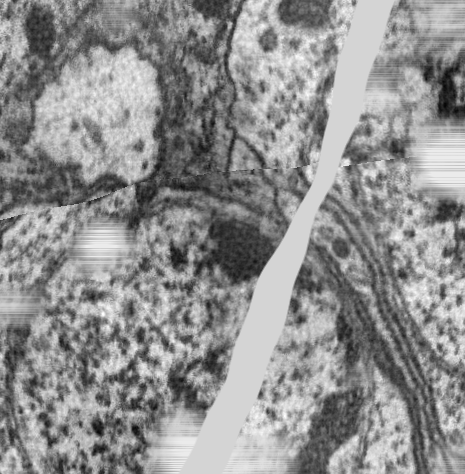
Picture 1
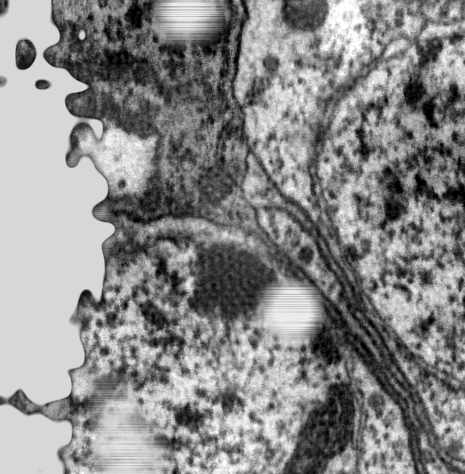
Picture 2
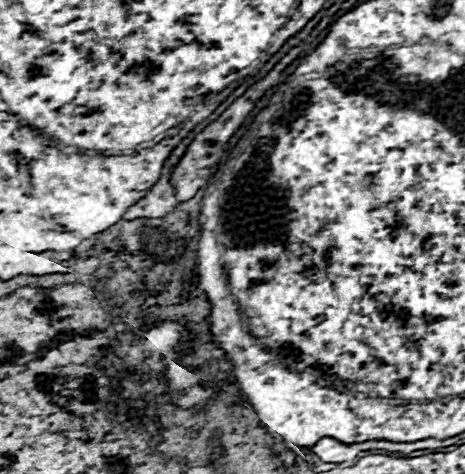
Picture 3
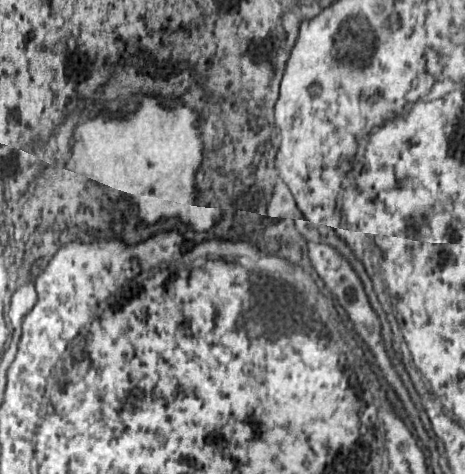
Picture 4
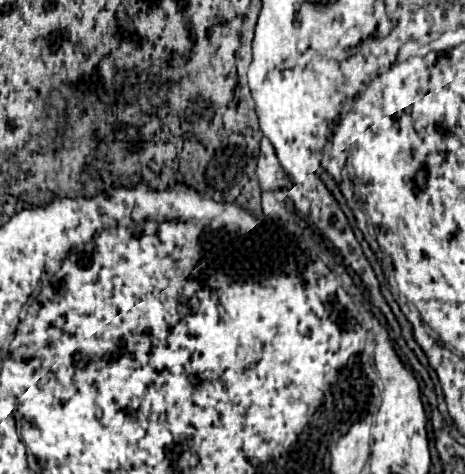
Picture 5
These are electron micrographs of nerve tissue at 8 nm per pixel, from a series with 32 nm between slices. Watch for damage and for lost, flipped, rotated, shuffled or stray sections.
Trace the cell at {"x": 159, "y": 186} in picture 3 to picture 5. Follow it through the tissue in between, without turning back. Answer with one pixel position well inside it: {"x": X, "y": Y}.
{"x": 271, "y": 177}

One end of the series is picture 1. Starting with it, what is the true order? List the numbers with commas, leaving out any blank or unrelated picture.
1, 4, 2, 3, 5

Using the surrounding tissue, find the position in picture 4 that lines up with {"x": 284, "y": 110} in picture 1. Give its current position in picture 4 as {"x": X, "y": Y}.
{"x": 320, "y": 155}

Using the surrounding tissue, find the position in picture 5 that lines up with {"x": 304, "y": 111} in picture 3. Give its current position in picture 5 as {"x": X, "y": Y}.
{"x": 334, "y": 322}

